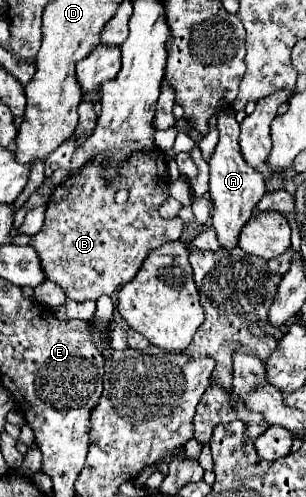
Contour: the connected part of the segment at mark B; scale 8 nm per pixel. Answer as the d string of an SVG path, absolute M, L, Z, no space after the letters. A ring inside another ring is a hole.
M152 150L148 154L140 152L134 154L122 168L118 178L112 180L110 186L104 184L100 178L100 164L96 166L96 160L82 168L80 174L70 176L64 184L60 184L46 210L46 222L40 234L32 236L32 246L36 248L40 262L44 266L44 274L48 280L56 282L64 288L66 296L84 302L84 300L98 300L100 296L108 294L112 296L116 290L120 290L126 282L130 282L136 272L140 270L144 258L150 250L170 242L178 240L182 236L182 220L164 220L158 214L158 206L168 198L166 186L168 186L168 172L166 172L166 156L160 150ZM118 190L128 190L128 200L124 204L116 204L114 196Z

